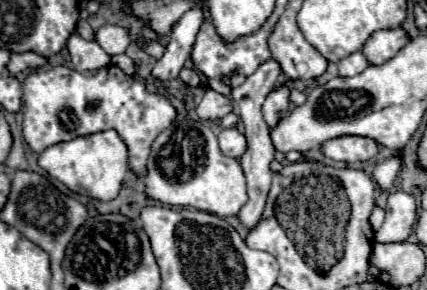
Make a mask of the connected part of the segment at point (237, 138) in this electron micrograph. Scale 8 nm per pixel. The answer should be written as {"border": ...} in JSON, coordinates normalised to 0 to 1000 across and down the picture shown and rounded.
{"border":[[[553,434],[520,448],[511,483],[515,483],[515,517],[539,545],[562,545],[576,517],[576,476],[567,455],[557,455]]]}

